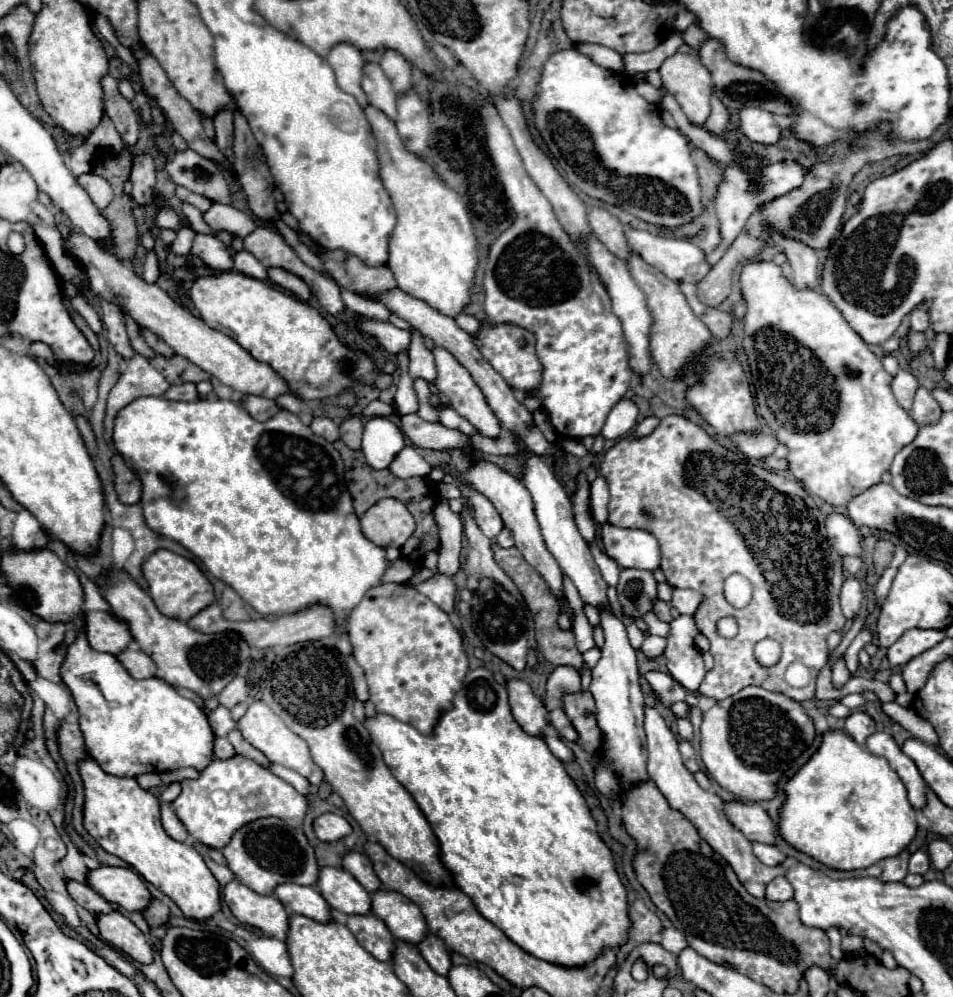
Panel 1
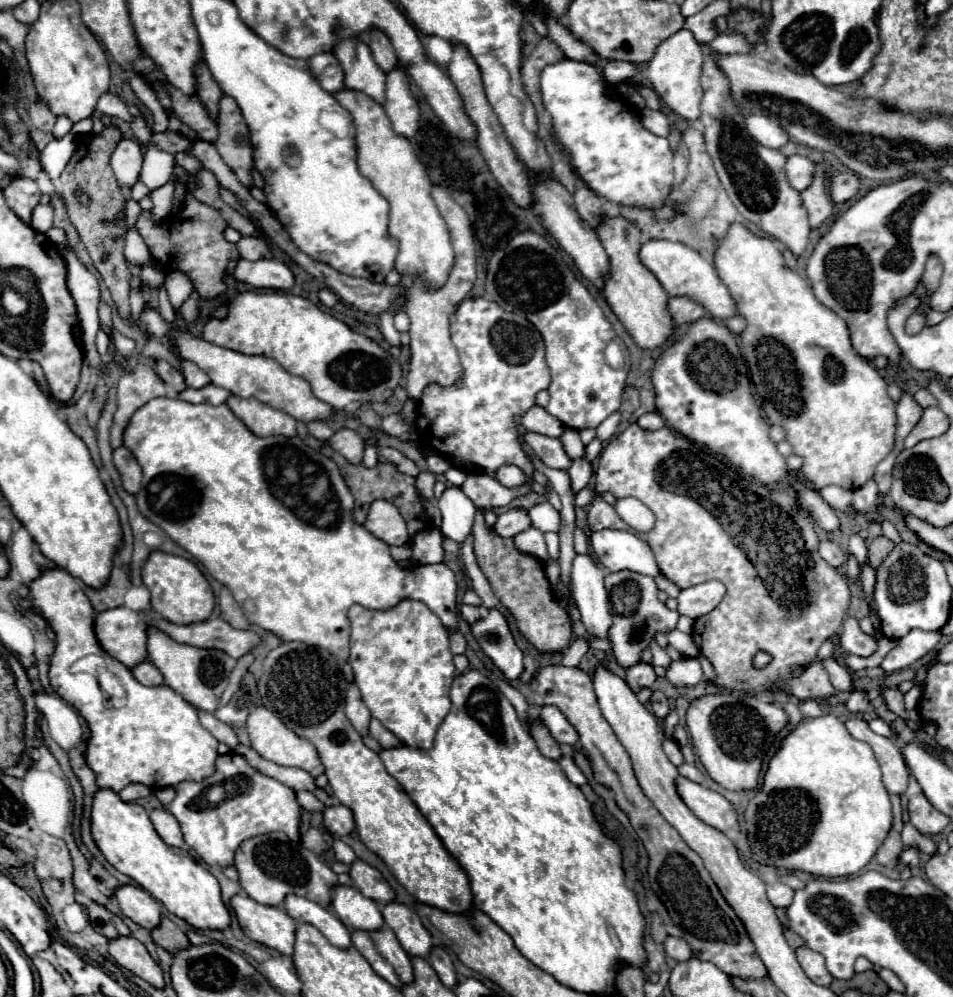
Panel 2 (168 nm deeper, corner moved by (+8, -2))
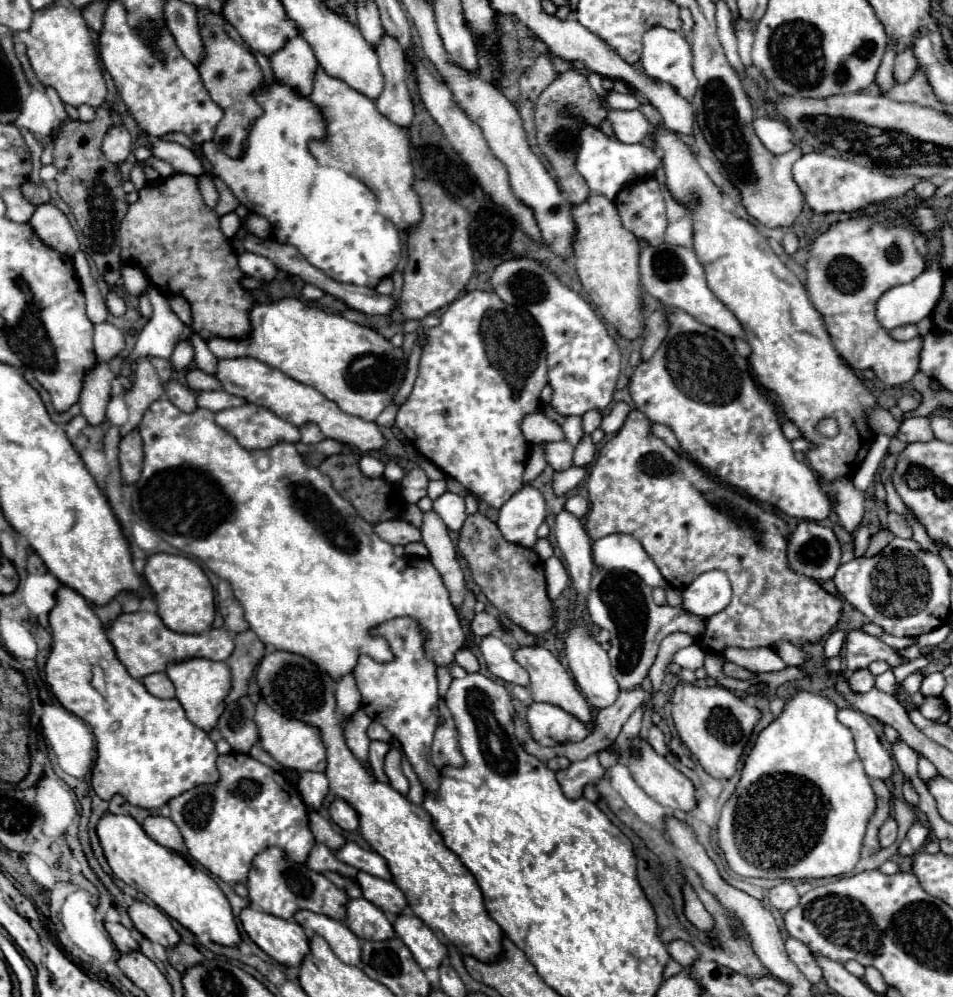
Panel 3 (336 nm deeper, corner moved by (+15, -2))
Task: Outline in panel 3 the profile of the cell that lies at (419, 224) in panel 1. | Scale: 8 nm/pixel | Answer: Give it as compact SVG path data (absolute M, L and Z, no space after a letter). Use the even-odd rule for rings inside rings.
M323 68L315 74L313 92L309 96L327 118L327 138L309 142L309 150L321 166L339 166L347 174L369 186L379 202L379 212L389 218L397 230L409 232L421 222L421 200L413 192L413 166L409 156L409 138L403 128L389 122L375 108L375 102L361 92L349 88L343 80L331 78Z

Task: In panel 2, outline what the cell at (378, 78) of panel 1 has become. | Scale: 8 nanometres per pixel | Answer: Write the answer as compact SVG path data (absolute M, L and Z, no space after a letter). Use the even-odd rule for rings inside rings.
M344 38L334 46L332 54L344 70L344 84L348 88L360 90L378 104L384 104L386 72L374 62L368 44L358 38Z

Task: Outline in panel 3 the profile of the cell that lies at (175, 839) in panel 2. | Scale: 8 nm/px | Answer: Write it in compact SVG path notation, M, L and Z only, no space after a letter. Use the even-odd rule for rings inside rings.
M147 816L143 822L143 830L161 846L179 852L183 848L183 836L179 828L165 816Z

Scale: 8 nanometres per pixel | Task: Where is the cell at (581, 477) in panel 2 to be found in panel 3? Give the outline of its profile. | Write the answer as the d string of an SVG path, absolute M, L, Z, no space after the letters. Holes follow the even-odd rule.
M583 436L581 442L575 446L575 452L573 452L573 466L581 466L581 468L587 468L591 466L595 458L595 444L591 442L591 436Z

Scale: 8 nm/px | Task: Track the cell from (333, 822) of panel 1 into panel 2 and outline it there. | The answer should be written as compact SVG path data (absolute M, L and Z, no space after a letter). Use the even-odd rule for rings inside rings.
M334 804L324 810L324 826L338 838L350 834L354 830L354 816L348 806Z

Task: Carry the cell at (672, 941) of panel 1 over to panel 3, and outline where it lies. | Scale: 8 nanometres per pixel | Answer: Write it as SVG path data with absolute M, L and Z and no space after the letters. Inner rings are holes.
M673 940L673 942L669 942L667 944L667 952L669 952L669 956L675 962L679 962L685 968L689 968L699 958L697 950L689 942L685 942L685 940Z

